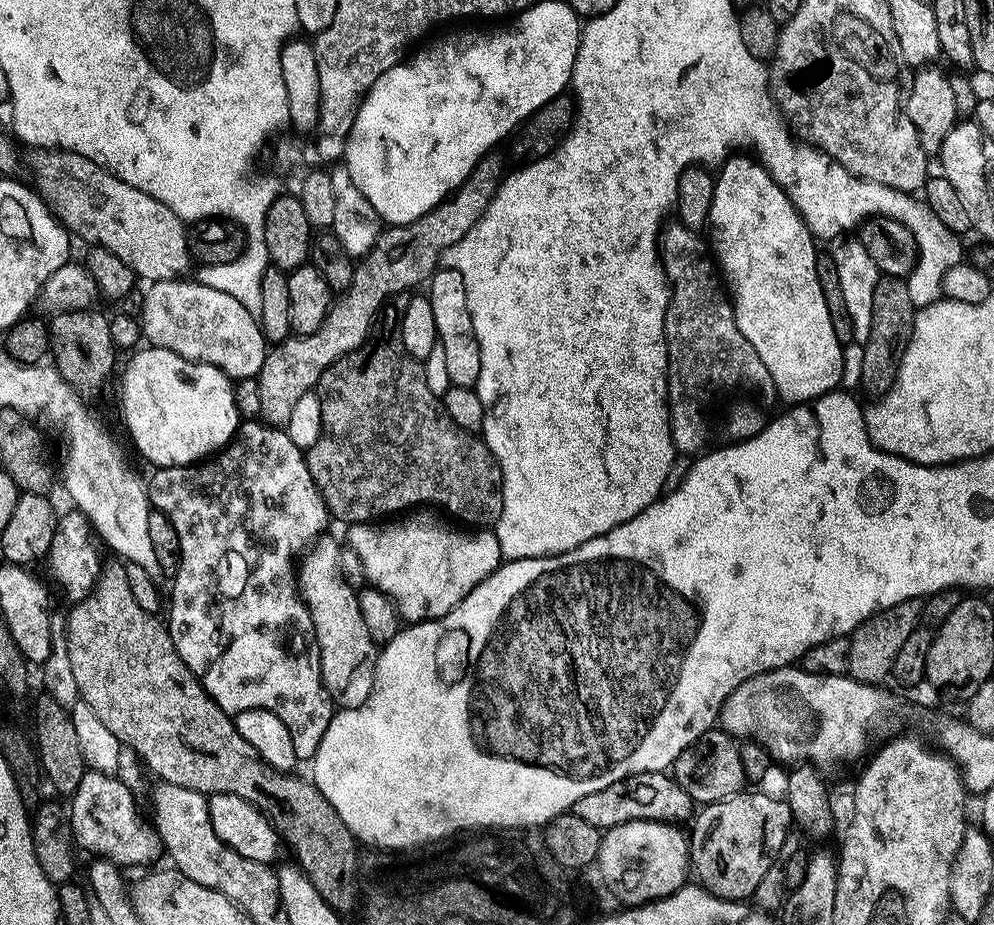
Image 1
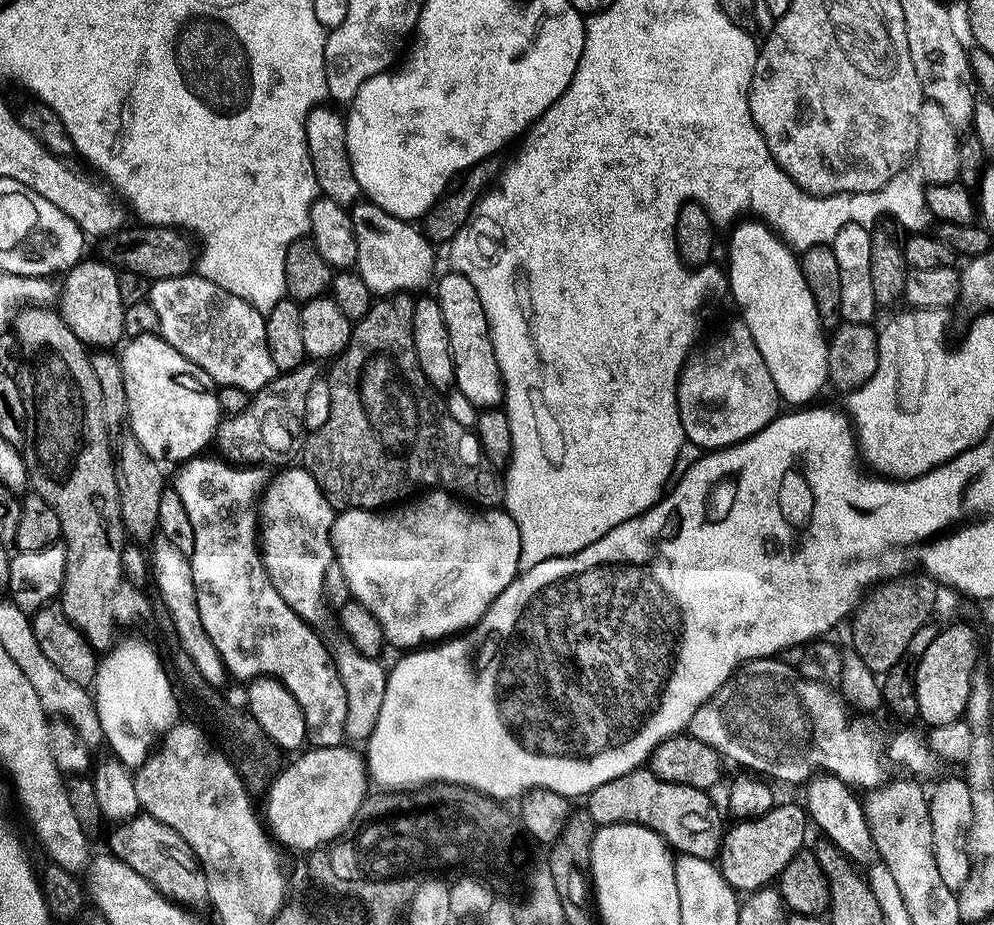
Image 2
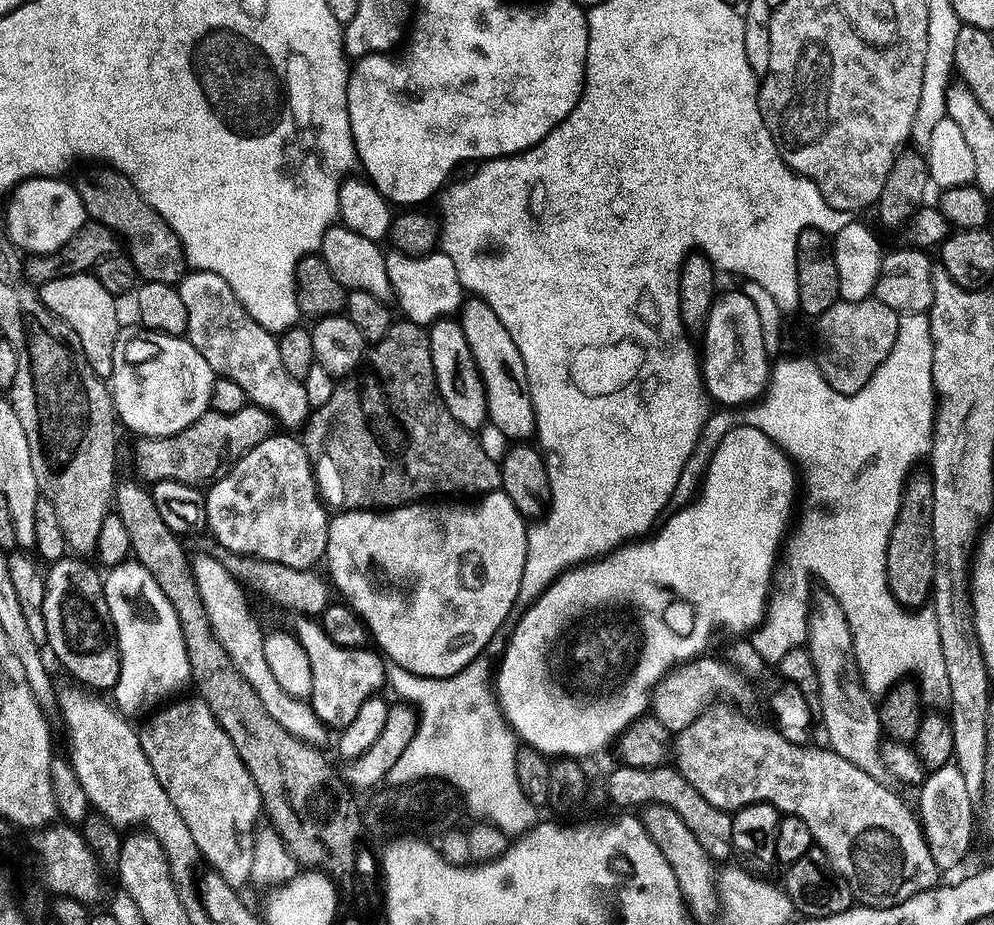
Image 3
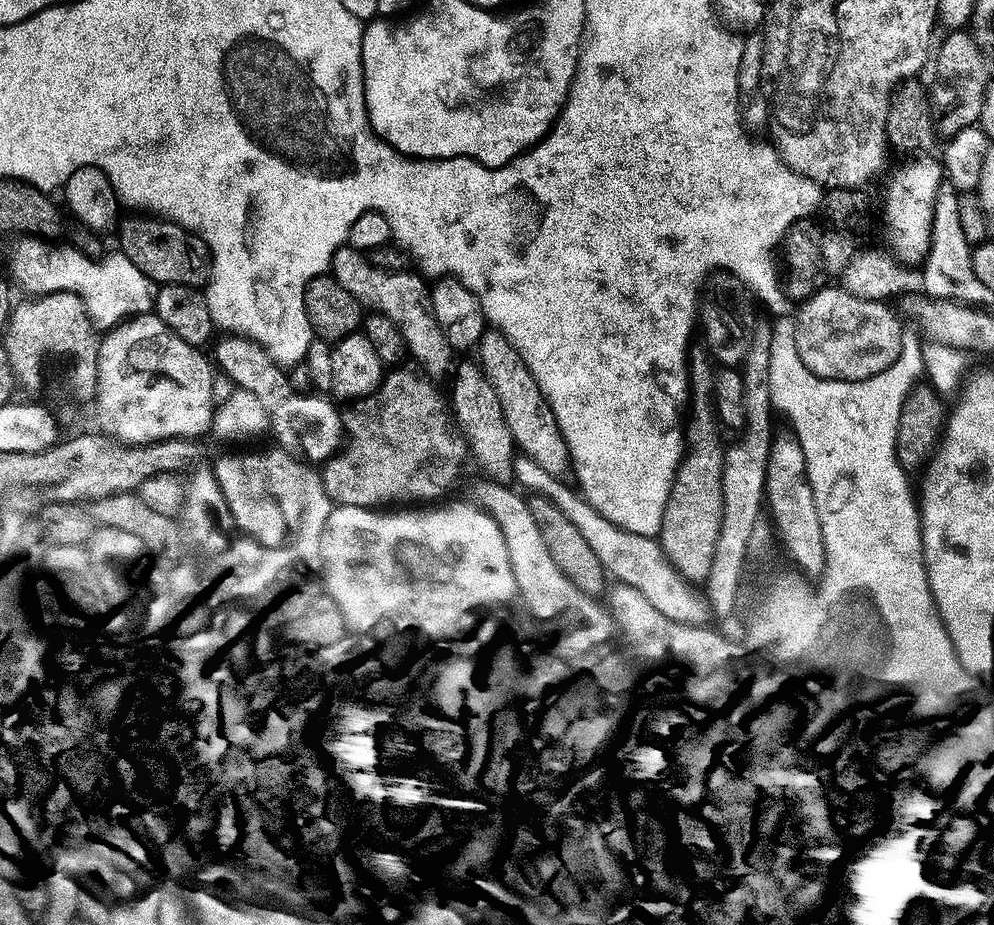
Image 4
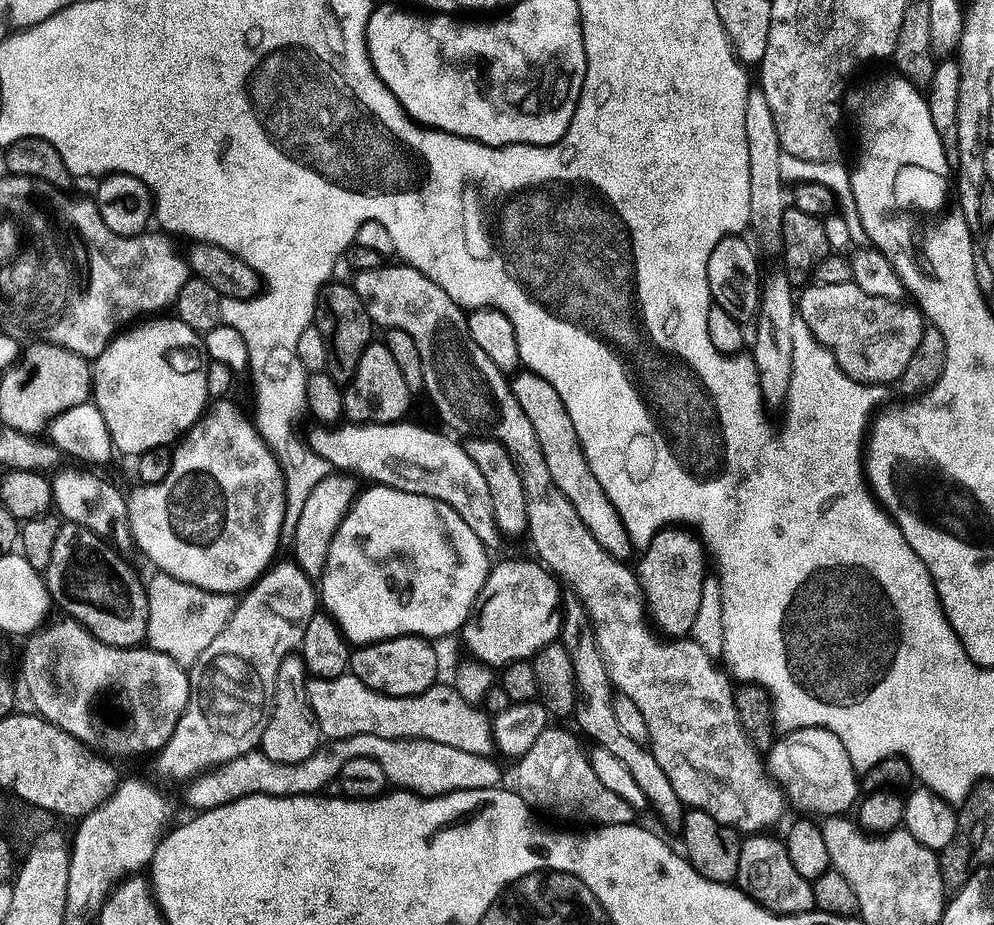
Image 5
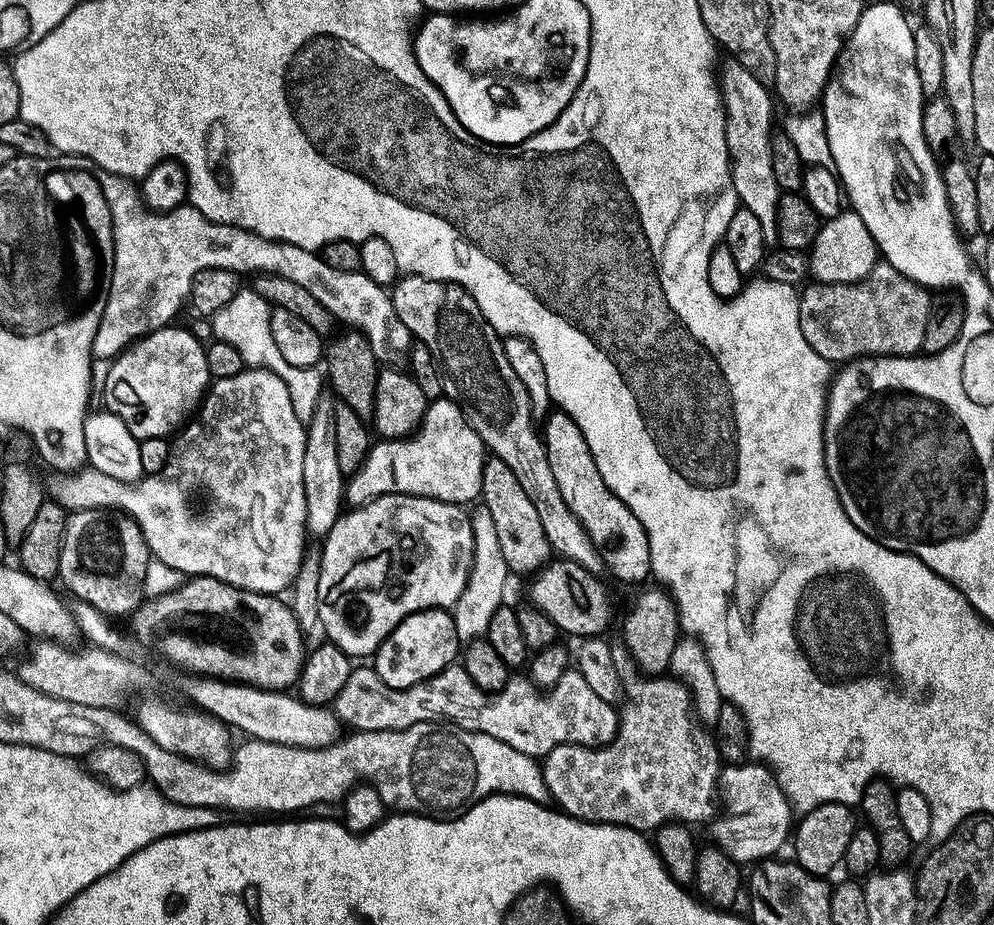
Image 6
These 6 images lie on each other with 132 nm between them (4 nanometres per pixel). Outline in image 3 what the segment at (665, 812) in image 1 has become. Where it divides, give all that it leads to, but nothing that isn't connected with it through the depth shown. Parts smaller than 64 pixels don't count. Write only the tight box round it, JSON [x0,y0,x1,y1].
[608,766,733,862]

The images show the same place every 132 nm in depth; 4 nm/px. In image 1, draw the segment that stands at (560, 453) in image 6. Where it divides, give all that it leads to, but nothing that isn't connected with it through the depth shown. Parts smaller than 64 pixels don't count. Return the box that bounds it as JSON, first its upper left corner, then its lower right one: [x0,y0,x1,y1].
[426,268,482,389]

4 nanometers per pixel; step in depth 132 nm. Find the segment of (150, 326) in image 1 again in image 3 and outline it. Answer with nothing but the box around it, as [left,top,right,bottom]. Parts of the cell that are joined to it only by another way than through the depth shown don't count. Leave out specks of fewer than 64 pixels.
[178,270,314,430]

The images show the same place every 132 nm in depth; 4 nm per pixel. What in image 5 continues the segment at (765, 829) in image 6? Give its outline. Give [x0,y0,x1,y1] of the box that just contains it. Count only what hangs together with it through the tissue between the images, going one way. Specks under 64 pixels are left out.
[772,727,862,818]

